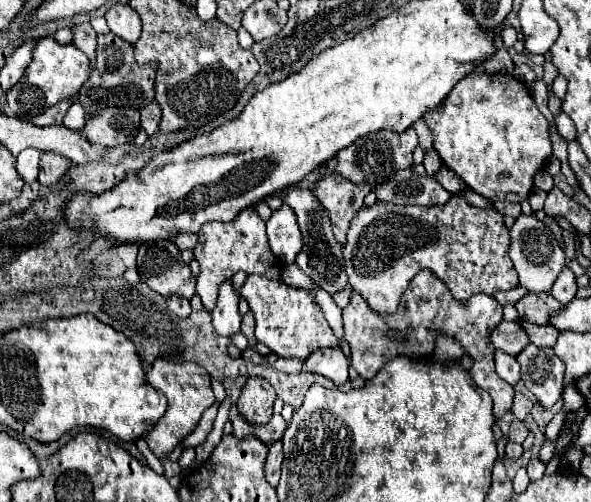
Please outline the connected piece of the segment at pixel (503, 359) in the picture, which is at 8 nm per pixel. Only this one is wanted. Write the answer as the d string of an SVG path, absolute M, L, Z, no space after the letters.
M495 351L495 369L497 375L507 381L509 385L515 385L519 381L519 363L515 357L503 353L503 351Z

